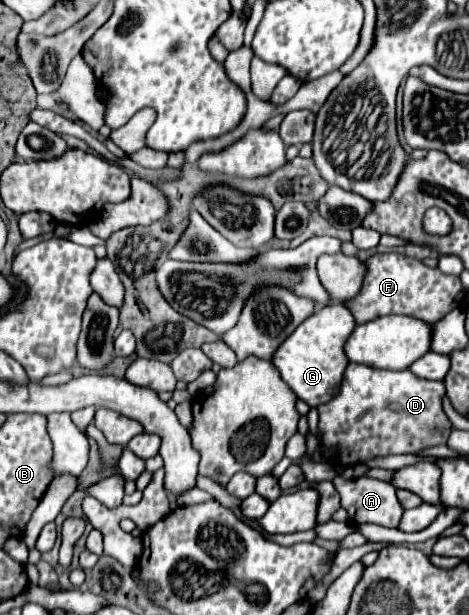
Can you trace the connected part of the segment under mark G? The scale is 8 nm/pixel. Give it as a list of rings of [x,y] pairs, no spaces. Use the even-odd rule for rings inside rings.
[[[343,303],[319,307],[275,351],[273,365],[279,369],[281,379],[309,407],[327,403],[331,397],[335,397],[339,393],[343,373],[349,365],[349,359],[345,355],[345,341],[355,331],[355,327],[357,327],[355,317],[351,317],[351,311]]]

